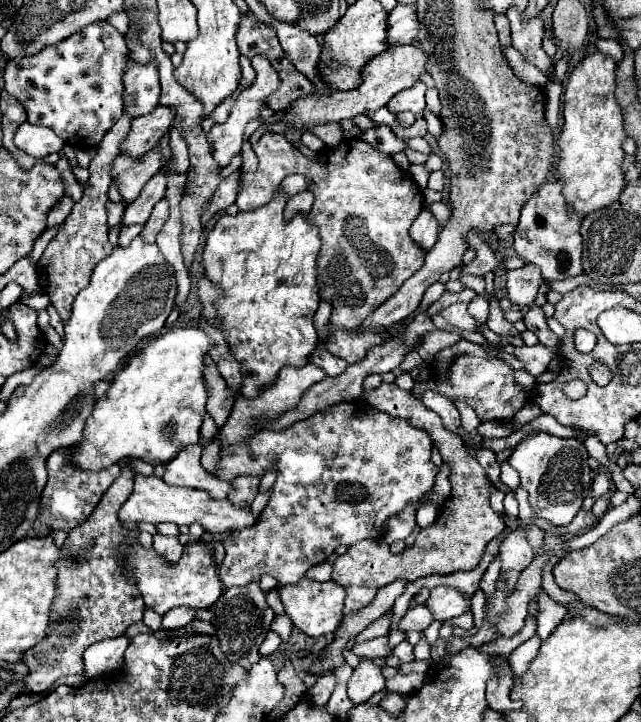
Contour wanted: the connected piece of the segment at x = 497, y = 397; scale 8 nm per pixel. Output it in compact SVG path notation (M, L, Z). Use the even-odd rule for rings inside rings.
M462 353L462 355L452 359L448 379L444 379L444 375L434 373L430 377L430 381L416 383L414 389L412 389L412 395L418 397L420 391L428 389L428 387L442 393L442 395L446 395L452 401L458 401L458 399L466 401L482 421L508 423L508 421L514 419L514 415L528 401L528 391L514 379L514 369L504 359L498 359L498 357L484 359L484 357L476 357L472 353Z

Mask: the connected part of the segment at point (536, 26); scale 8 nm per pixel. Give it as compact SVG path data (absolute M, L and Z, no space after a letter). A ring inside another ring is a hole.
M510 7L506 11L506 17L510 19L512 47L518 49L530 63L534 63L538 69L542 69L550 77L552 75L552 59L542 49L544 23L542 23L540 15L534 19L528 19L522 11Z

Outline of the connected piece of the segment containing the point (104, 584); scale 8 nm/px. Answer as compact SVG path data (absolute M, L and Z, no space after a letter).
M130 467L122 469L122 475L108 487L108 491L104 493L102 501L98 503L98 507L92 511L92 515L78 525L76 529L70 531L68 539L64 541L62 549L60 549L60 559L56 563L58 567L58 597L54 599L54 615L50 621L50 631L48 637L42 639L38 645L34 645L32 649L28 649L22 655L22 661L30 667L30 675L26 677L26 689L32 693L44 693L52 687L52 683L64 675L70 673L82 673L84 671L84 651L86 647L90 647L96 641L102 641L106 637L120 637L124 635L124 631L128 629L128 625L142 621L142 613L146 609L138 589L130 583L130 579L126 579L120 571L120 563L118 563L118 545L124 543L126 539L134 539L136 541L136 533L126 531L120 521L118 521L118 509L124 505L126 497L130 497L132 493L132 485L134 485L134 473Z

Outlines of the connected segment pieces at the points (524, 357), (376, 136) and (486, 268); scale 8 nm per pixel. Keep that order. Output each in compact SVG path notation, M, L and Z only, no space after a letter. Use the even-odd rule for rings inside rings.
M520 345L514 349L514 355L524 363L526 371L534 377L538 377L540 373L544 373L548 369L548 363L556 357L554 351L550 351L548 347L544 345L534 345L534 347L526 347L526 345Z
M378 125L374 129L364 131L362 141L368 141L372 147L376 147L378 151L388 153L388 155L404 152L407 146L405 141L396 137L386 125Z
M467 233L466 240L470 247L476 249L476 257L464 266L464 273L482 277L489 272L493 272L498 262L488 244L477 233Z

